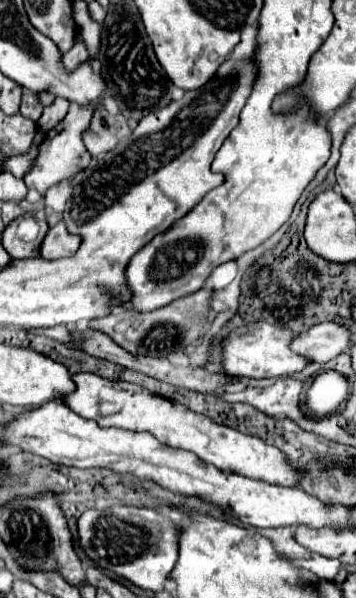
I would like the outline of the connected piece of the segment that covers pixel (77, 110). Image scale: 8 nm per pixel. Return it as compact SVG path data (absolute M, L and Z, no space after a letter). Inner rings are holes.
M70 105L68 115L46 133L42 145L40 145L40 155L32 167L32 171L24 177L24 183L28 189L36 189L42 195L58 181L72 177L74 173L78 173L82 167L88 167L90 163L90 155L82 143L82 133L86 131L90 119L92 119L93 107L92 105Z

